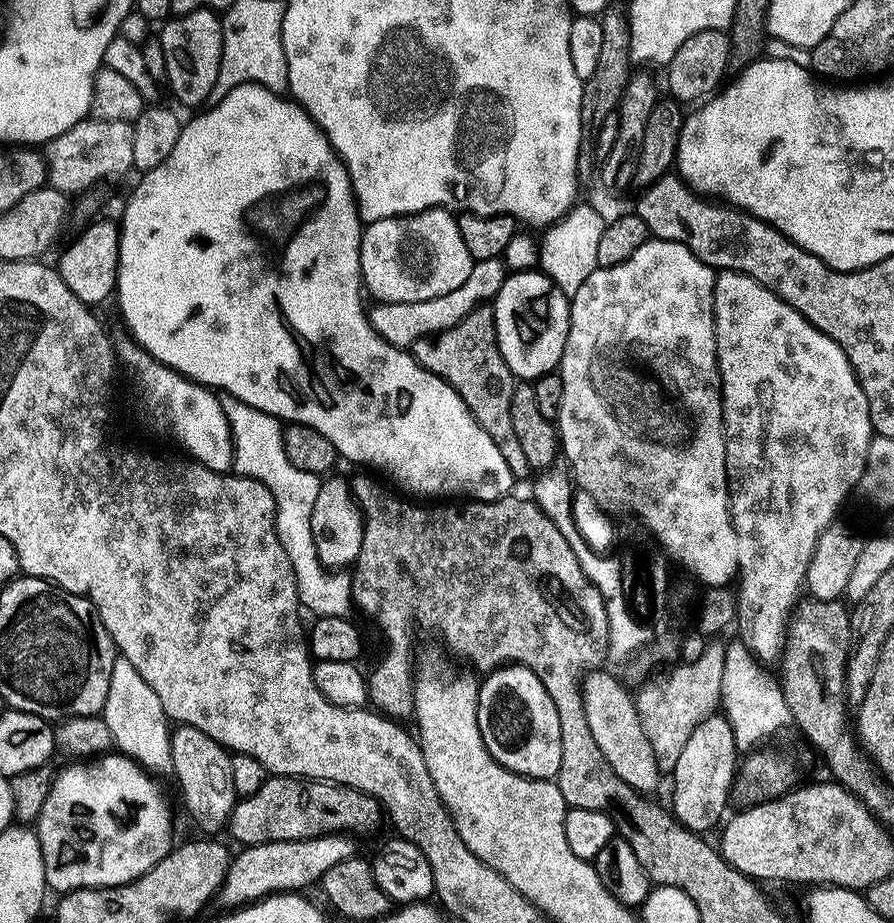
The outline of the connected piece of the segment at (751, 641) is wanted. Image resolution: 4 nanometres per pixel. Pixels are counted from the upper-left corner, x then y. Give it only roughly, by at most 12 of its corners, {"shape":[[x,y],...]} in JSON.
{"shape":[[716,277],[736,628],[777,663],[874,439],[845,351]]}

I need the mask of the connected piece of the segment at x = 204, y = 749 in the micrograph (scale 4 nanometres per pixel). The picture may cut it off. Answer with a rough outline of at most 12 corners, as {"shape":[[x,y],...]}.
{"shape":[[197,728],[172,732],[172,774],[203,835],[238,803],[233,757]]}

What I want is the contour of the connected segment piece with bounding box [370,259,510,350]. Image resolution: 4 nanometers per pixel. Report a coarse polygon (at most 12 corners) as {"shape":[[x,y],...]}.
{"shape":[[503,259],[473,263],[468,281],[437,300],[380,304],[372,327],[387,344],[458,326],[495,301],[510,275]]}

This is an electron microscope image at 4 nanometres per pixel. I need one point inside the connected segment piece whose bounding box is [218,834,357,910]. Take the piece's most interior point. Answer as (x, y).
(263, 870)

